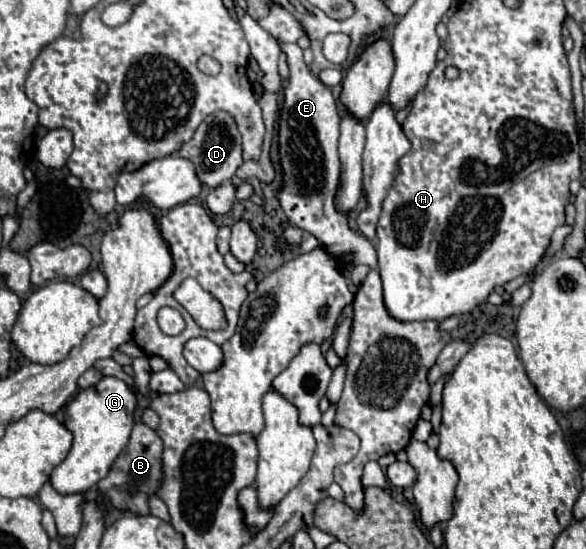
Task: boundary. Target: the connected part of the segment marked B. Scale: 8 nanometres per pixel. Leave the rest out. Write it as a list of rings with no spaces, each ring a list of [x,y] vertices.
[[[137,422],[133,426],[129,444],[117,456],[109,474],[103,480],[105,494],[115,508],[129,510],[133,514],[149,514],[147,498],[157,492],[161,476],[163,476],[163,472],[161,472],[161,452],[163,452],[163,444],[161,444],[161,438],[157,436],[157,432],[151,430],[149,426],[145,426],[143,422]]]

